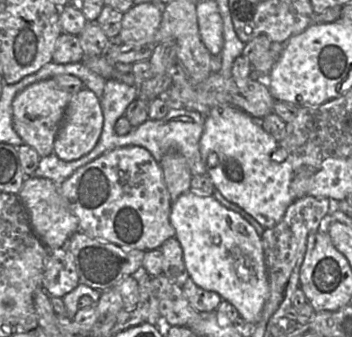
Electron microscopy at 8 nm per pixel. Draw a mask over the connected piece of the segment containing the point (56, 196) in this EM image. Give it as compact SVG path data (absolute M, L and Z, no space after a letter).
M29 176L23 181L18 193L30 223L30 226L46 248L60 248L79 230L79 221L61 196L58 186L47 178Z

